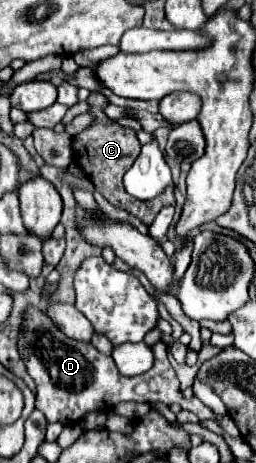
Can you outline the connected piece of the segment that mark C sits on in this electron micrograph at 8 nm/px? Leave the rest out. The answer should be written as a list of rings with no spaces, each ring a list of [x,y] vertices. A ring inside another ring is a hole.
[[[90,92],[90,96],[88,96],[86,102],[90,106],[88,114],[94,120],[92,120],[92,124],[86,130],[82,130],[80,134],[76,134],[72,138],[72,158],[74,158],[74,162],[78,164],[78,168],[82,168],[82,172],[86,172],[86,176],[92,180],[92,184],[96,186],[96,190],[110,204],[114,204],[116,208],[126,210],[130,216],[136,216],[146,226],[150,226],[154,222],[154,218],[156,218],[156,214],[158,214],[160,208],[164,208],[166,205],[175,205],[174,184],[172,184],[173,188],[167,188],[163,196],[154,198],[154,200],[146,200],[144,202],[144,200],[128,196],[126,190],[124,190],[124,186],[122,186],[122,176],[134,164],[134,160],[138,158],[142,144],[138,142],[136,132],[132,128],[124,128],[116,120],[112,120],[112,118],[108,118],[104,114],[104,108],[108,106],[108,98],[102,92]]]

